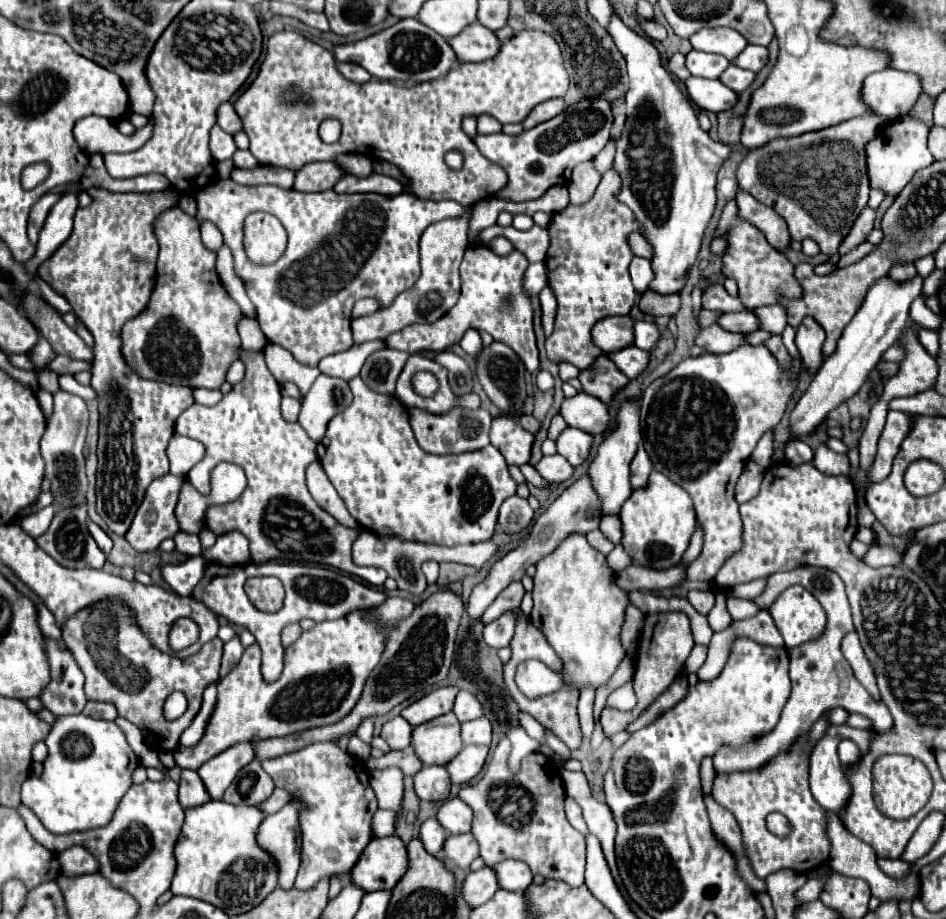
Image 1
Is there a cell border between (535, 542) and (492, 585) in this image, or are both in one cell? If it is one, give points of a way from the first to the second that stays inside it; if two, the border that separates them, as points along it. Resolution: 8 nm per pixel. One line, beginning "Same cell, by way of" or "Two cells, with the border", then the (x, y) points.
Same cell, by way of (512, 561)

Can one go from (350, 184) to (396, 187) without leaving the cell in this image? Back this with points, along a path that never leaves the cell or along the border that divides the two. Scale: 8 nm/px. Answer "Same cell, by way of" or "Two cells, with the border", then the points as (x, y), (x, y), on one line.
Same cell, by way of (353, 186), (377, 179)

